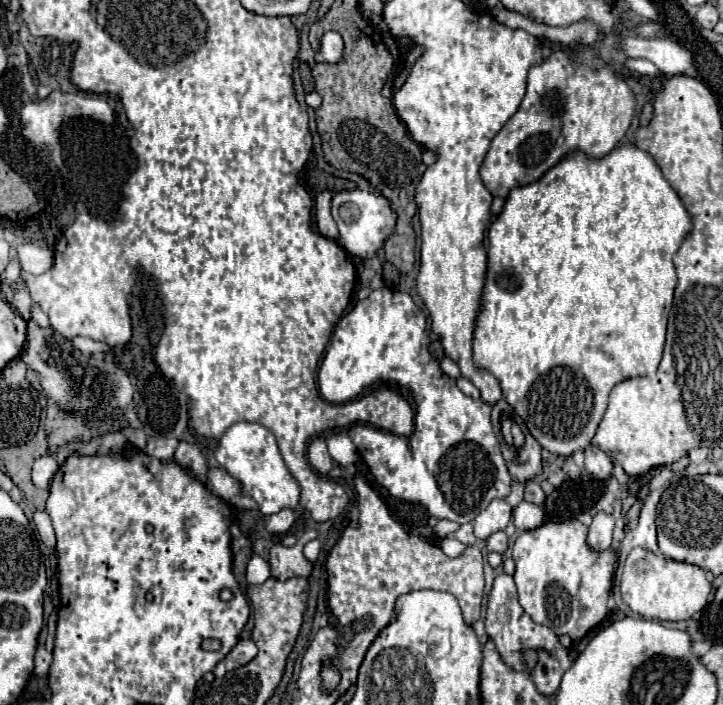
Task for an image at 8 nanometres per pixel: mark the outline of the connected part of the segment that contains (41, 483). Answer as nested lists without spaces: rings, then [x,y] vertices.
[[[46,454],[46,456],[38,458],[34,462],[34,466],[32,466],[32,482],[34,482],[34,486],[48,490],[48,486],[52,482],[52,476],[56,474],[56,470],[58,470],[58,462],[56,462],[54,456]]]

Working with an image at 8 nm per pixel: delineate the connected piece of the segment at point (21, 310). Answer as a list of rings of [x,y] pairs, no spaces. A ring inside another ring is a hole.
[[[22,280],[18,282],[18,288],[14,290],[14,300],[12,300],[12,308],[24,318],[24,320],[30,320],[30,308],[32,308],[32,300],[22,284]]]

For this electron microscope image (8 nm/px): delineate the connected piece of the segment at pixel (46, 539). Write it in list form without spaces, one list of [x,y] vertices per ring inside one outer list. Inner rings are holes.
[[[34,510],[34,522],[36,522],[36,528],[38,528],[38,532],[40,532],[42,542],[44,542],[50,550],[54,550],[56,538],[54,538],[54,530],[52,530],[52,520],[50,520],[50,516],[48,516],[44,510]]]

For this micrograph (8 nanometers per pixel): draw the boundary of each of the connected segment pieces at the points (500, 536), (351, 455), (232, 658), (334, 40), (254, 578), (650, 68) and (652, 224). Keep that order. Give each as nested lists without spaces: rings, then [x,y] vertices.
[[[500,530],[500,532],[494,532],[492,536],[488,536],[486,538],[486,546],[488,546],[488,550],[492,552],[500,552],[500,554],[504,554],[504,550],[506,550],[506,546],[508,546],[508,536]]]
[[[346,434],[328,436],[328,452],[334,458],[334,462],[338,464],[338,468],[344,468],[344,466],[356,462],[356,458],[358,458],[356,446]]]
[[[240,640],[232,648],[232,652],[226,656],[226,660],[222,660],[214,668],[214,676],[224,676],[224,674],[228,674],[228,672],[232,672],[232,670],[248,664],[256,656],[256,652],[258,652],[258,648],[256,648],[256,644],[252,640]]]
[[[326,32],[320,38],[320,46],[314,50],[314,60],[316,62],[340,62],[342,60],[338,32]]]
[[[254,554],[248,562],[246,579],[249,584],[258,585],[264,583],[271,576],[270,566],[262,557]]]
[[[628,60],[628,68],[630,70],[636,70],[638,74],[644,74],[644,76],[662,76],[662,72],[648,60]]]
[[[636,144],[616,146],[610,154],[602,158],[590,158],[584,152],[574,150],[566,154],[556,166],[552,166],[540,180],[520,188],[512,188],[512,192],[504,202],[502,212],[488,230],[488,270],[486,270],[480,310],[476,316],[474,364],[478,368],[492,372],[498,378],[504,398],[522,416],[530,434],[540,442],[542,448],[548,448],[550,452],[560,456],[570,456],[576,450],[584,450],[586,446],[590,446],[596,428],[606,412],[610,390],[624,378],[652,376],[656,372],[662,358],[666,322],[676,288],[676,272],[672,258],[690,230],[692,230],[692,218],[688,216],[682,200],[664,180],[652,156],[648,156],[648,152],[642,152]]]

